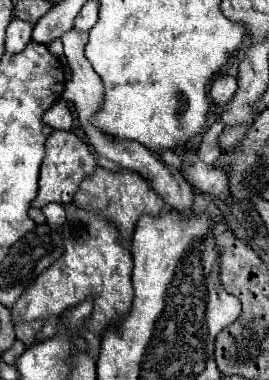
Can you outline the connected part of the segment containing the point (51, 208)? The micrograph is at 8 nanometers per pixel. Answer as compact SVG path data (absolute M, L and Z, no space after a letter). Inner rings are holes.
M48 203L42 207L42 213L46 217L46 223L52 227L52 229L58 229L62 223L64 223L64 209L60 203Z

